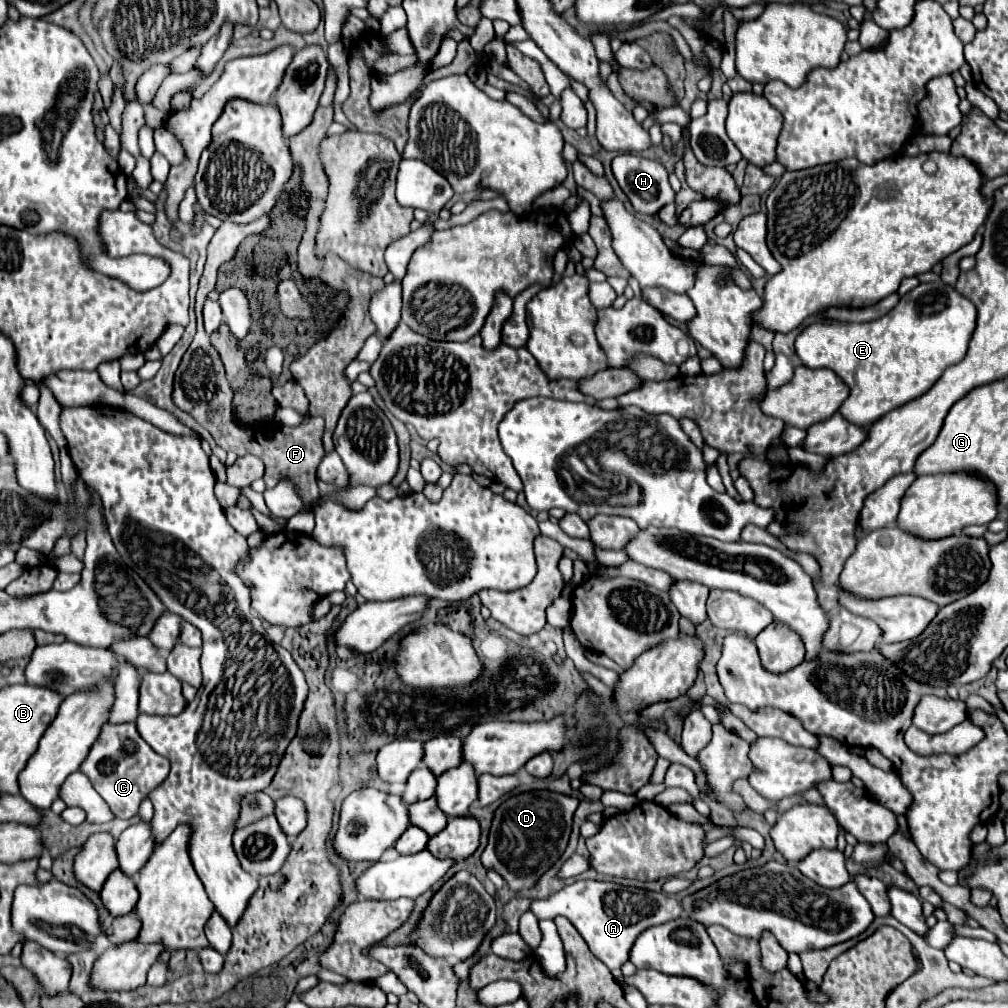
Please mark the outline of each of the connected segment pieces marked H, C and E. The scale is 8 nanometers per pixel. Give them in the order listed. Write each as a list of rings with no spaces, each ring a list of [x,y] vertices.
[[[621,153],[611,163],[613,175],[629,197],[635,211],[653,215],[665,203],[671,203],[675,191],[667,181],[667,169],[659,161],[633,153]]]
[[[105,723],[97,741],[91,745],[87,759],[81,763],[81,773],[85,773],[97,793],[105,799],[109,809],[119,819],[131,819],[137,815],[137,809],[147,795],[165,781],[169,773],[169,761],[157,755],[137,733],[135,723],[111,725]]]
[[[935,281],[935,283],[921,283],[921,285],[915,287],[913,291],[905,293],[905,295],[899,299],[899,303],[897,303],[887,315],[883,315],[881,319],[875,319],[875,321],[869,321],[869,323],[829,323],[829,321],[825,321],[825,323],[813,323],[813,325],[805,327],[803,333],[801,333],[801,335],[797,337],[797,341],[795,341],[795,351],[797,351],[797,355],[799,355],[799,359],[801,359],[801,363],[803,363],[805,367],[809,367],[809,369],[831,369],[831,371],[837,373],[837,377],[849,387],[849,397],[847,397],[847,401],[839,407],[839,413],[841,413],[849,423],[859,425],[859,427],[867,427],[867,425],[875,423],[879,417],[887,415],[889,411],[893,411],[893,409],[897,409],[897,407],[901,407],[901,405],[905,405],[905,403],[909,403],[909,401],[913,401],[913,399],[917,399],[917,397],[923,395],[925,391],[929,391],[929,389],[933,387],[933,383],[939,379],[939,375],[941,375],[949,365],[959,363],[959,361],[965,357],[967,347],[969,347],[969,341],[971,341],[971,337],[973,337],[975,319],[977,319],[977,311],[975,311],[975,307],[973,307],[973,303],[971,303],[969,299],[965,299],[963,295],[957,295],[957,291],[955,291],[953,287],[949,287],[949,285],[941,283],[941,281]]]

